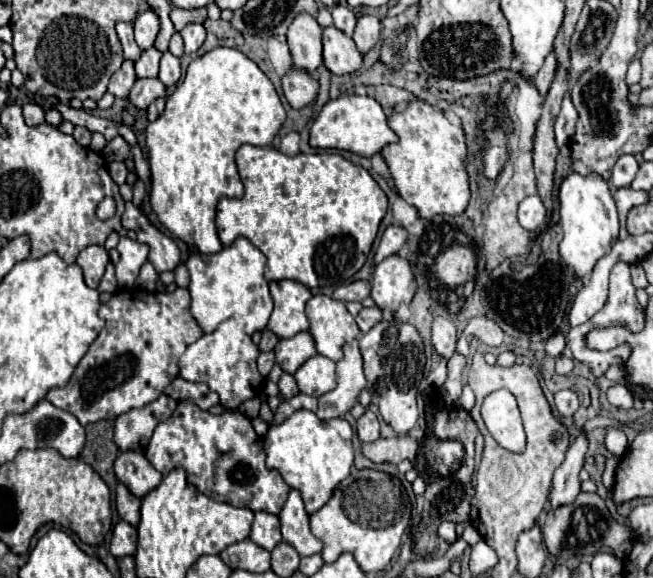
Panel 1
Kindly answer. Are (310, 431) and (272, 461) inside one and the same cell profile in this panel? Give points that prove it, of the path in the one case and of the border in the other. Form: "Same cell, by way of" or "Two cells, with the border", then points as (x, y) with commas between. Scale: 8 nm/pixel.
Same cell, by way of (290, 442)

